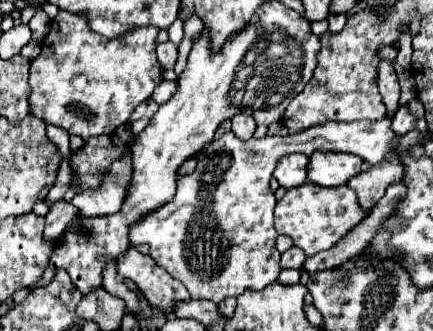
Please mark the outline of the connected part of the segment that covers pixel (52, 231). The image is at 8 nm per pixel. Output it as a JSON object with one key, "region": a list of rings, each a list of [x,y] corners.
{"region":[[[57,201],[47,217],[45,217],[45,231],[43,231],[43,239],[45,241],[57,241],[65,229],[69,227],[69,223],[77,217],[77,209],[71,205],[71,203],[65,203],[65,201]]]}

